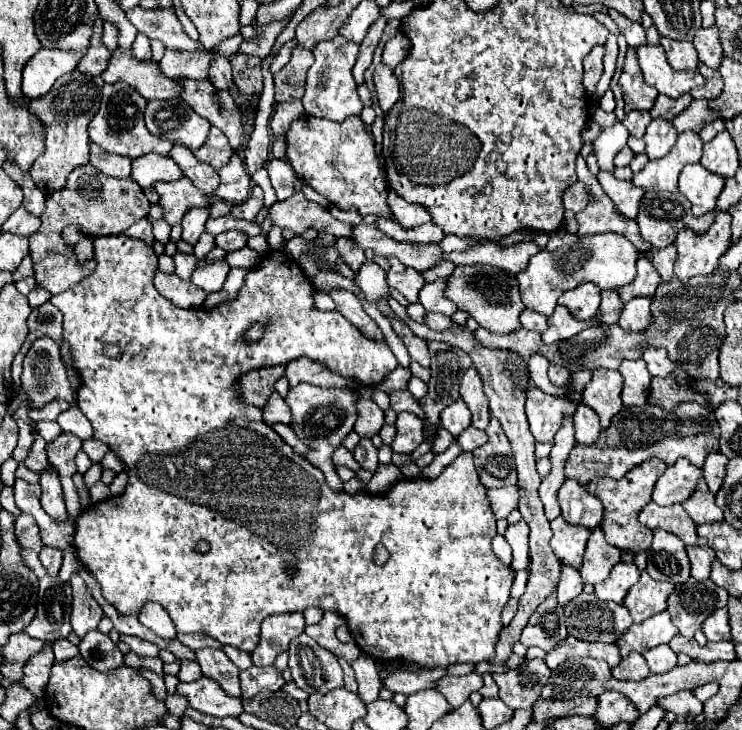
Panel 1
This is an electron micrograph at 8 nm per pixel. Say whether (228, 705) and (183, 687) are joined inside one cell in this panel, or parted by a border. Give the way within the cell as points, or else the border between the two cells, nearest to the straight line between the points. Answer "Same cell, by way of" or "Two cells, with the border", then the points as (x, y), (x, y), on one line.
Same cell, by way of (228, 703), (207, 684), (199, 684)

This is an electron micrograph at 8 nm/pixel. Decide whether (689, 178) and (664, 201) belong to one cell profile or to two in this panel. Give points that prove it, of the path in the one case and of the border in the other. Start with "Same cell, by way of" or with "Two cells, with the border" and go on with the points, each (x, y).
Two cells, with the border (678, 191), (680, 191), (689, 200), (689, 203), (691, 203), (691, 211), (695, 217), (700, 217), (709, 214), (710, 212), (714, 212)

